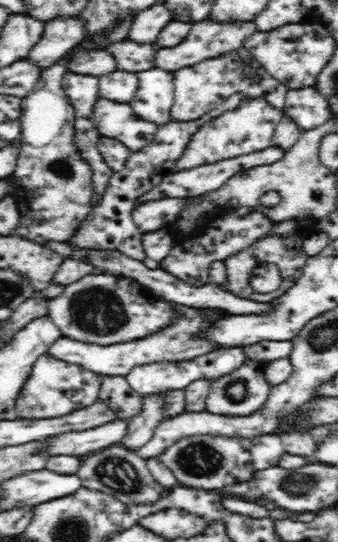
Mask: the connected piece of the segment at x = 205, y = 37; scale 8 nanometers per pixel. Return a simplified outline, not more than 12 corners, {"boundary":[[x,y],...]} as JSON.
{"boundary":[[253,21],[191,24],[182,43],[155,51],[172,73],[237,50]]}

